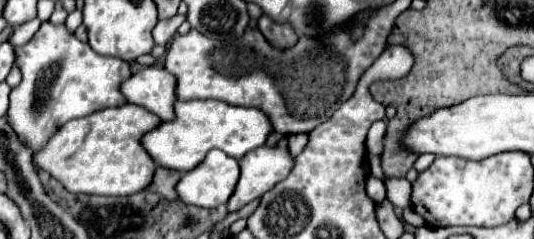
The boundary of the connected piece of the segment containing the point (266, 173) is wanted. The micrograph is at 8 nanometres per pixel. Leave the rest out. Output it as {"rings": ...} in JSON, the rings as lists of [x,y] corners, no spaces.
{"rings":[[[283,138],[277,148],[259,146],[251,150],[239,160],[239,168],[241,178],[227,202],[229,212],[237,212],[251,200],[263,196],[291,172],[293,158],[287,152],[287,138]]]}

